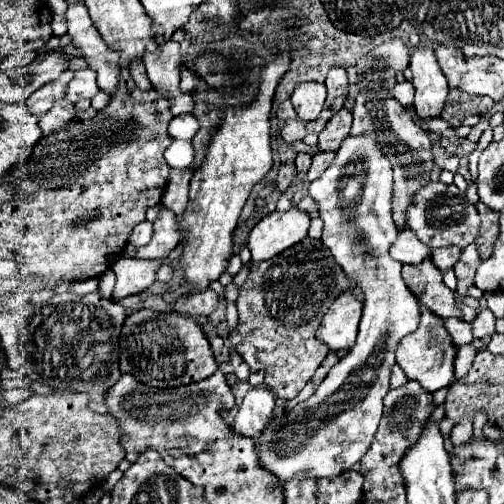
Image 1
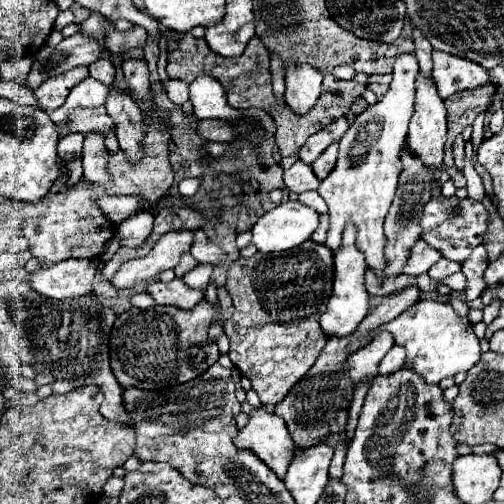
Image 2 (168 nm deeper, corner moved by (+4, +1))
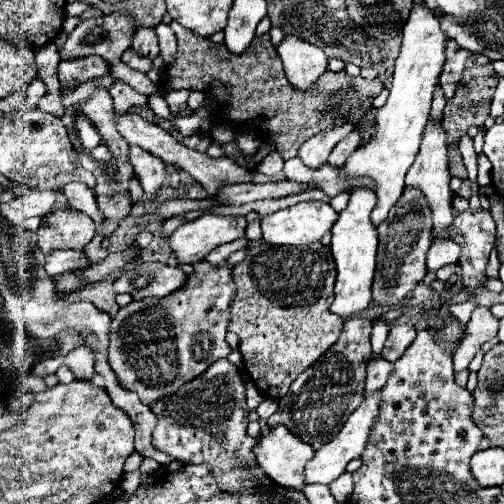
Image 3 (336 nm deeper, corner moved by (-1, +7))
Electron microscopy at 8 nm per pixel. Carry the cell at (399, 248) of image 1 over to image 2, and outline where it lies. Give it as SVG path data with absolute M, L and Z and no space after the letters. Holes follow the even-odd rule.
M419 240L413 246L413 254L409 254L409 262L407 262L403 274L411 274L411 276L425 274L439 258L441 258L441 252L439 250L431 248L427 242Z

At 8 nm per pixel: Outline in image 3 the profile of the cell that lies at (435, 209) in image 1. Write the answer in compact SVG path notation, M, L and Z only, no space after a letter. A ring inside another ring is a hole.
M464 210L458 212L450 226L450 240L458 242L462 248L462 256L458 260L462 268L462 280L468 290L482 286L486 280L484 268L488 262L488 254L494 246L496 224L488 210Z

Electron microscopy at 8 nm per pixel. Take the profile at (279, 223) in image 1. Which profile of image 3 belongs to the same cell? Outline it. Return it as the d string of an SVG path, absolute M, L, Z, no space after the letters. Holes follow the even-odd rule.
M298 202L290 208L264 216L262 236L268 244L308 246L318 242L336 222L338 212L326 202Z

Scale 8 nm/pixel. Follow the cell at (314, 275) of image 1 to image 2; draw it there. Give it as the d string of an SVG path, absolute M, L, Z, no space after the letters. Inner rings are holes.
M313 240L279 254L257 252L251 258L239 258L231 262L225 286L233 298L233 314L225 320L225 334L231 342L229 358L241 370L241 374L253 382L253 390L259 394L263 406L279 404L287 390L291 390L303 378L303 374L307 374L327 344L327 336L321 332L319 318L325 312L331 296L333 252L325 244L317 244Z

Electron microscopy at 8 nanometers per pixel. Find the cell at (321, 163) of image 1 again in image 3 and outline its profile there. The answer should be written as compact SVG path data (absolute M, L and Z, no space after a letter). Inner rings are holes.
M352 130L344 140L340 140L340 142L334 146L334 150L332 150L330 158L328 158L328 164L340 168L340 166L346 162L346 158L358 148L358 144L360 144L360 136L358 136L356 130Z

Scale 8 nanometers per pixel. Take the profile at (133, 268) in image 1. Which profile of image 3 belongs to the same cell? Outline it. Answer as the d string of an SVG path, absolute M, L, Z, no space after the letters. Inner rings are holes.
M204 214L194 222L186 222L182 228L174 230L168 244L180 264L196 264L216 246L242 238L244 230L244 216Z

